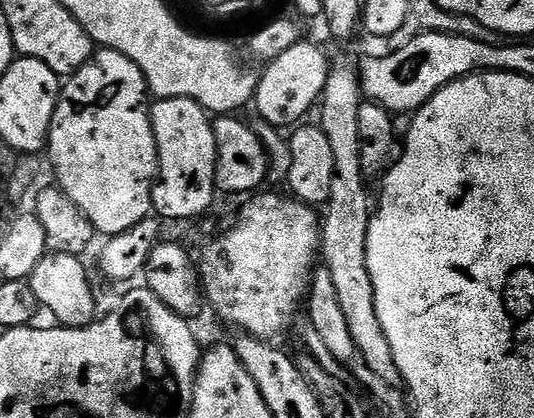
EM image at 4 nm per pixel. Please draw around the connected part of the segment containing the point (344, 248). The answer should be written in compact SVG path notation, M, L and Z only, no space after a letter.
M339 62L336 66L334 63L327 71L327 83L321 99L321 125L333 147L333 188L321 214L321 260L333 276L337 300L341 300L341 312L345 312L345 320L349 323L349 332L353 332L361 362L363 358L374 375L391 376L396 373L395 361L389 340L381 328L381 320L377 320L373 280L369 276L367 263L367 233L371 227L373 202L367 199L368 179L361 164L361 108L364 101L358 69L347 62Z

